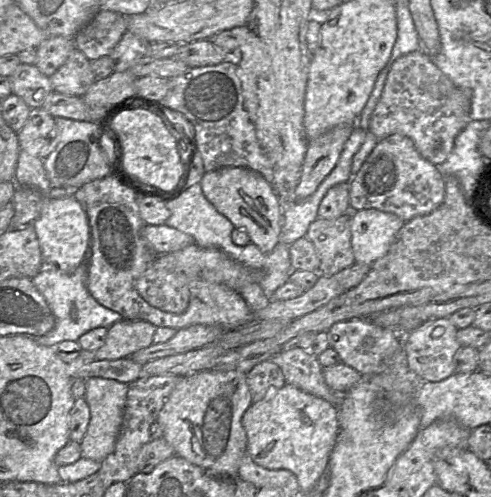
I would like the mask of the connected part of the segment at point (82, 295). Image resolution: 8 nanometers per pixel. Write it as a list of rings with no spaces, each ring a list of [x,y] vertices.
[[[83,261],[72,273],[60,272],[44,267],[32,278],[34,286],[45,298],[56,320],[54,328],[47,334],[33,337],[37,343],[54,347],[61,341],[77,341],[80,336],[92,329],[98,327],[109,328],[116,322],[123,320],[119,313],[104,307],[92,297],[86,287],[86,281],[87,261]]]

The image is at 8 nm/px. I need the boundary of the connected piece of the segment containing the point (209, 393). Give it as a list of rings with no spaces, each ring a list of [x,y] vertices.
[[[205,370],[186,375],[177,383],[156,419],[163,429],[163,438],[173,447],[175,455],[200,467],[219,481],[233,481],[238,475],[242,458],[247,454],[247,435],[242,417],[252,405],[252,397],[246,374],[235,370]]]

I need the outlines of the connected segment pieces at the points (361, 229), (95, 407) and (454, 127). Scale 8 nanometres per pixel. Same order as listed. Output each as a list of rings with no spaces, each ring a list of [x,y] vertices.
[[[377,209],[351,212],[351,246],[355,261],[371,266],[383,257],[403,224],[397,215]]]
[[[91,377],[85,380],[84,398],[90,409],[90,421],[80,442],[81,457],[102,462],[115,448],[120,433],[128,384],[113,379]]]
[[[421,50],[413,51],[396,59],[385,81],[382,95],[371,115],[368,131],[378,140],[392,134],[410,138],[420,155],[434,165],[442,164],[451,154],[455,138],[471,121],[471,92],[458,88]]]

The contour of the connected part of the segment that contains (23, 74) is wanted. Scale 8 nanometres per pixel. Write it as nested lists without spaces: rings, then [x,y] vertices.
[[[20,63],[8,78],[12,94],[21,97],[30,108],[41,108],[46,97],[53,91],[49,77],[34,64]]]

